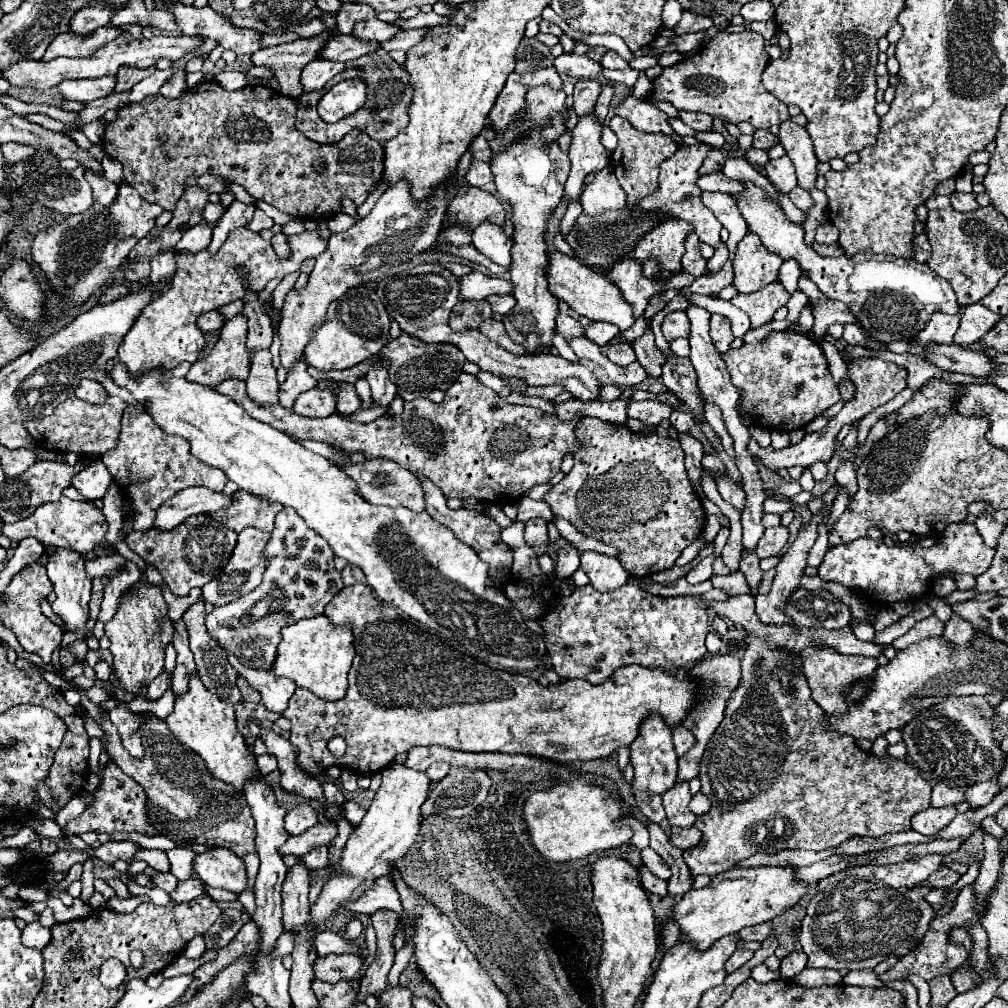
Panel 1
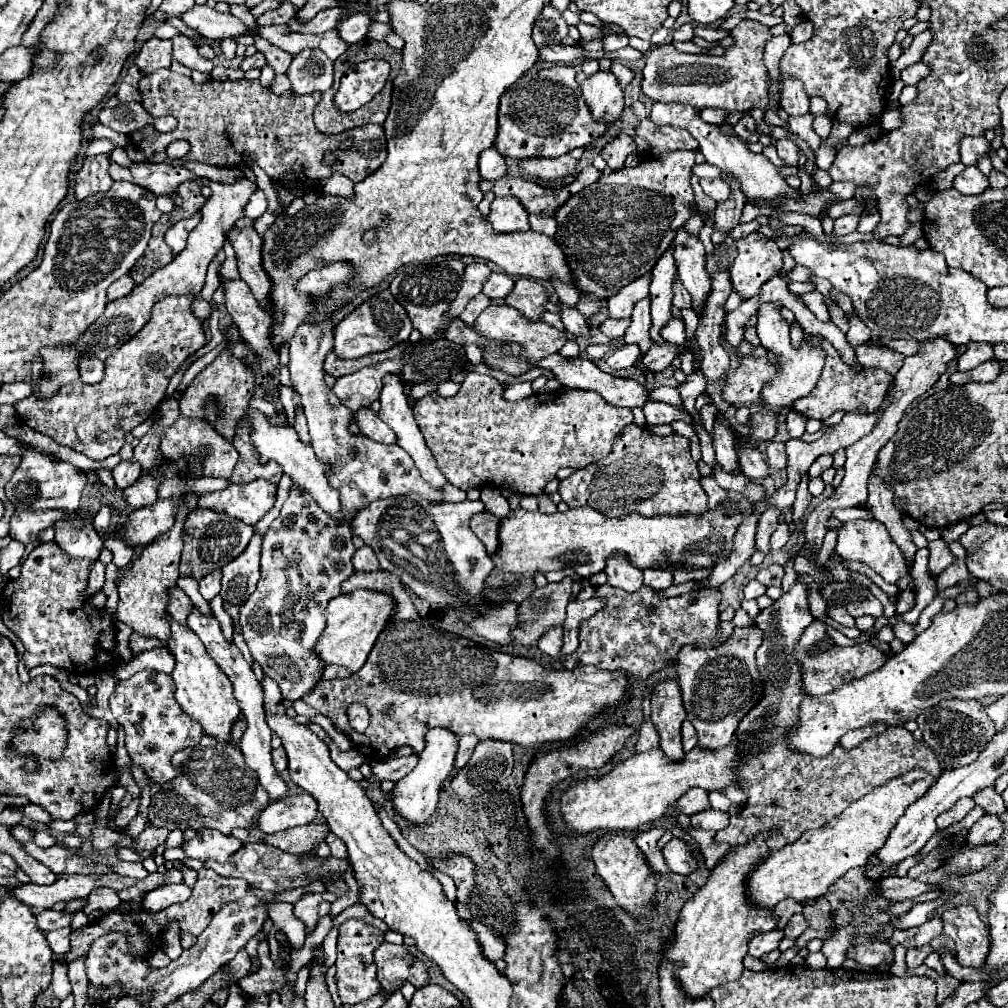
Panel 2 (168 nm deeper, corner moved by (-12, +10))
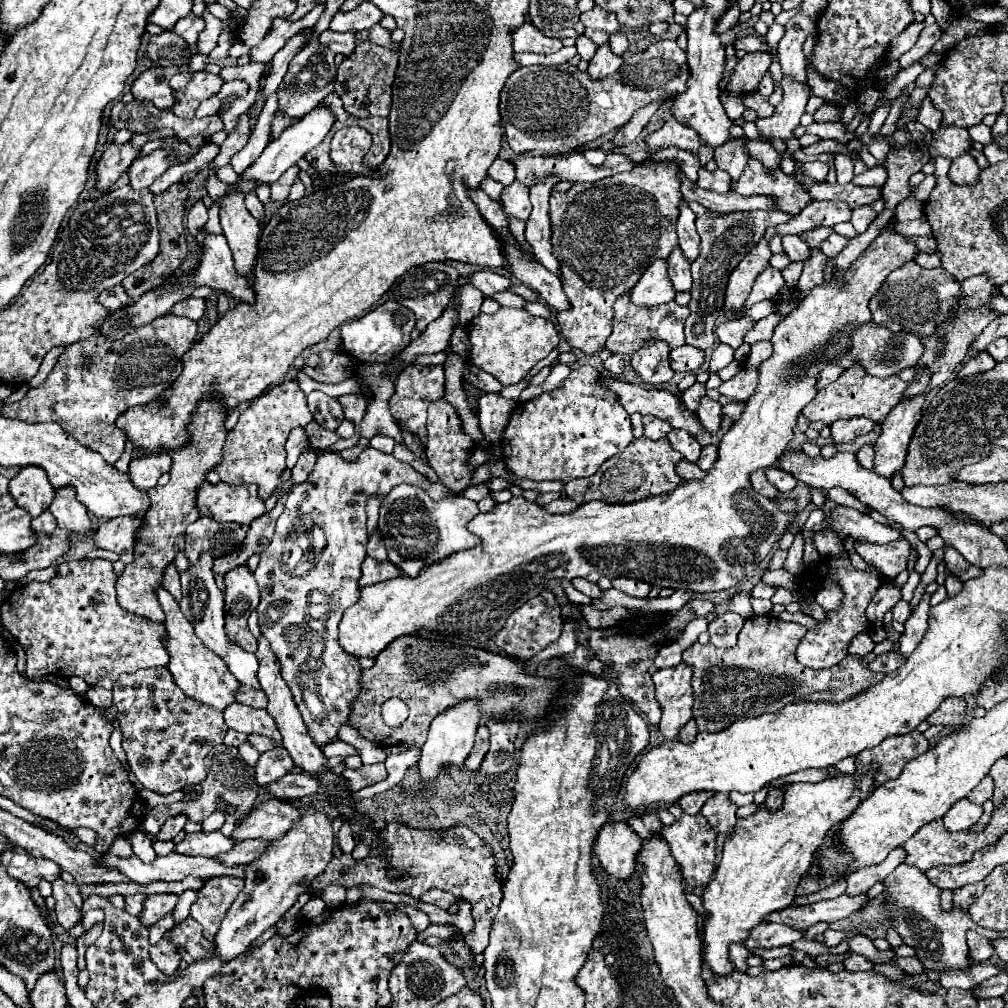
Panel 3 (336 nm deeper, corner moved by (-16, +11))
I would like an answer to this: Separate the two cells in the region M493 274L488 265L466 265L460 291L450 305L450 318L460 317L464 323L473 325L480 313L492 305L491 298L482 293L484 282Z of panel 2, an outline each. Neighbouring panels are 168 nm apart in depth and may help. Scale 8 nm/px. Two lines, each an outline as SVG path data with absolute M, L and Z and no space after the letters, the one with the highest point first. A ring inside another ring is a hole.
M471 263L466 265L461 283L460 291L450 305L450 318L459 317L464 312L468 302L472 301L477 294L482 293L484 282L493 274L488 265L481 263Z
M484 293L477 294L475 298L472 298L471 302L468 302L464 312L459 314L459 317L464 323L473 325L480 313L490 305L492 305L491 298L488 298Z

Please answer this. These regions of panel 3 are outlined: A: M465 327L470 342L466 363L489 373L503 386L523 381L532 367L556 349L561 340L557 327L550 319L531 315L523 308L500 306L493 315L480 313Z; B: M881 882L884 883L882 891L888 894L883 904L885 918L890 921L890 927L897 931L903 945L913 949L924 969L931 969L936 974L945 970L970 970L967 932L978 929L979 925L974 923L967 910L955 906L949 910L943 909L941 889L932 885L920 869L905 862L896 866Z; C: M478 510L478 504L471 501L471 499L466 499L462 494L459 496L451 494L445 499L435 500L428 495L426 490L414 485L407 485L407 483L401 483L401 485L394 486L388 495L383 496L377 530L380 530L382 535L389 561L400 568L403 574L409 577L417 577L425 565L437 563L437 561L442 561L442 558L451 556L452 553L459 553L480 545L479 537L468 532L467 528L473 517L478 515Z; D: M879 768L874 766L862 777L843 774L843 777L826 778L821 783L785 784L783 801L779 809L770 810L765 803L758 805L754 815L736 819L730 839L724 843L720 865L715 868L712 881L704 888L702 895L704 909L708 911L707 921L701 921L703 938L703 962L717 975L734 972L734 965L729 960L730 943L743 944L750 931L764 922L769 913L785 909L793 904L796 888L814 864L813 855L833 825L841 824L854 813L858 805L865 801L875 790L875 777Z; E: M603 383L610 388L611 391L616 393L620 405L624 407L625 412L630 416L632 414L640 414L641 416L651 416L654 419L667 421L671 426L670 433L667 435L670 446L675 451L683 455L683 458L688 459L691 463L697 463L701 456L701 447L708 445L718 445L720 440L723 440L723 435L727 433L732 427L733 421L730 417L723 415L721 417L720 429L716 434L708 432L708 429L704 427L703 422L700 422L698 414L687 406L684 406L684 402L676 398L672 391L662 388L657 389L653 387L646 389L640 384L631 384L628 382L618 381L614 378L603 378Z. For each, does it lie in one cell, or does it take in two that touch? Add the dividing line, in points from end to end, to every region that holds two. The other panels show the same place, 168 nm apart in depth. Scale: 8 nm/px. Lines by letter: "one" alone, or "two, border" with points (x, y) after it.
A: one
B: one
C: one
D: one
E: two, border (671, 428), (680, 428), (701, 446)

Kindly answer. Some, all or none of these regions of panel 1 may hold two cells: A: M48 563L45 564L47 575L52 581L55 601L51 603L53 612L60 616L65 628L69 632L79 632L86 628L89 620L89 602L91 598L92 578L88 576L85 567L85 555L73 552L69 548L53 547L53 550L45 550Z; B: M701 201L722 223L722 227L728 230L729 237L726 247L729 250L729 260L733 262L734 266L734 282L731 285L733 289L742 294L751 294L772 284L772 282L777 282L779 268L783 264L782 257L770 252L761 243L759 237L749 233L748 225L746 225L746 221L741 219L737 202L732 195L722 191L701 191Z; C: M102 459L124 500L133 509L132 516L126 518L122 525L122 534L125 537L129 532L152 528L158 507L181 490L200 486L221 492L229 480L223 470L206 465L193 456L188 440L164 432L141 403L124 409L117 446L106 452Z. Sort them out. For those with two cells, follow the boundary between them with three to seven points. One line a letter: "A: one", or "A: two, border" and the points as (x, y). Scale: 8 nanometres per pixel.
A: one
B: two, border (749, 233), (736, 244), (732, 261)
C: one

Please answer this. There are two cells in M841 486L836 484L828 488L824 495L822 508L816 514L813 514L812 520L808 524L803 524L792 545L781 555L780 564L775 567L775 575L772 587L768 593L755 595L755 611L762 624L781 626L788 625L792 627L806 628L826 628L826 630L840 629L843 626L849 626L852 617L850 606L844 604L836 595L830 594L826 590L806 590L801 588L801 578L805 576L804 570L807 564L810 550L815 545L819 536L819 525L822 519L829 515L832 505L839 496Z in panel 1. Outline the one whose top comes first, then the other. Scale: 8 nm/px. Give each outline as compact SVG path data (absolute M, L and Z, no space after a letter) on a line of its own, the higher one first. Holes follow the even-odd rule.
M836 484L824 492L824 495L821 496L823 500L821 510L816 514L813 514L812 520L810 520L808 524L803 524L801 526L800 532L798 532L798 536L796 536L792 545L781 555L782 558L779 562L780 564L775 567L775 575L769 592L765 595L761 595L759 593L755 595L755 611L762 624L773 626L788 625L796 627L796 624L794 624L790 617L787 616L787 613L785 613L785 609L788 604L789 597L792 596L792 593L794 593L795 590L801 587L801 578L802 576L805 576L804 570L806 566L808 566L807 560L809 552L814 547L819 536L819 525L821 525L822 519L827 517L829 512L831 512L832 505L834 505L834 501L836 501L836 497L839 496L840 491L841 486Z
M799 588L789 597L785 613L796 627L840 629L849 626L850 606L826 590Z

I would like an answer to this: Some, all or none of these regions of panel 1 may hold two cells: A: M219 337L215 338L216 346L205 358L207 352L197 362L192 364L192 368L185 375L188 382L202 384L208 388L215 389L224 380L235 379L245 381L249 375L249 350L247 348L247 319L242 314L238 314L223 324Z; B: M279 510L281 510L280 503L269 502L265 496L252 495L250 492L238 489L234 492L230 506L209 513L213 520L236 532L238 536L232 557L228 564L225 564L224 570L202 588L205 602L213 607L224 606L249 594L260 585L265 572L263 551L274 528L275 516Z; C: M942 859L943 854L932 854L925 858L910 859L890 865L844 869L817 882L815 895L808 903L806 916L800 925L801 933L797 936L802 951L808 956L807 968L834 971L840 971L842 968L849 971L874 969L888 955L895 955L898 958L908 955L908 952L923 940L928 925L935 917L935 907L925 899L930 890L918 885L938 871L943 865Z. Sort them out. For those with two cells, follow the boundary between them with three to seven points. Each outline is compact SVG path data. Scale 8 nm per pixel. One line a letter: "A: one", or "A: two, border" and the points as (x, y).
A: one
B: two, border (269, 533), (257, 527), (248, 526), (238, 534)
C: one

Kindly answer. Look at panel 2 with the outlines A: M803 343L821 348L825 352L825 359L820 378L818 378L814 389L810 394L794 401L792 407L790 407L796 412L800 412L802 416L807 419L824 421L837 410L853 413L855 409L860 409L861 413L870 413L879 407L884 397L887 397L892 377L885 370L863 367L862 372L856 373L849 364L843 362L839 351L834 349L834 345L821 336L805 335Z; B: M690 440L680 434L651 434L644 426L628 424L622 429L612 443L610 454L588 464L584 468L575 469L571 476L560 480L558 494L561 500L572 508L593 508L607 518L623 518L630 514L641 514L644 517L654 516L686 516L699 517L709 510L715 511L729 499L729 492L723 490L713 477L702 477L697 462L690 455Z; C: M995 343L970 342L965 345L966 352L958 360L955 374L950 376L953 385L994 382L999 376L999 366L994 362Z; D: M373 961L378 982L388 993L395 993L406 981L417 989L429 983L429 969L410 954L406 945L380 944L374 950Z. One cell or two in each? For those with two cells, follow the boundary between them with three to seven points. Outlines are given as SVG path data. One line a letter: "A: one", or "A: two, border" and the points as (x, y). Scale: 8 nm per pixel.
A: one
B: two, border (702, 477), (700, 483), (707, 496), (707, 506), (709, 509)
C: two, border (992, 359), (982, 361), (967, 371), (958, 372)
D: one

